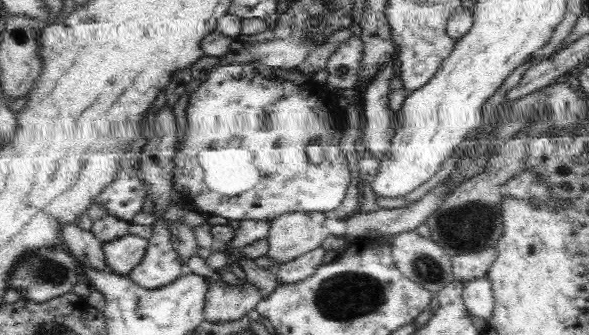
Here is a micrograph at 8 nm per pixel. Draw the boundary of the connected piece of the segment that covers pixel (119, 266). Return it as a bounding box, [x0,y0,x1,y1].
[102,232,147,276]

